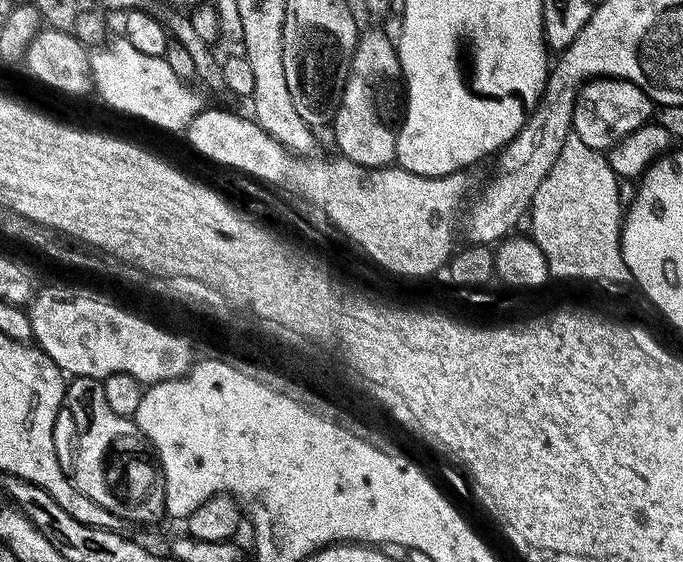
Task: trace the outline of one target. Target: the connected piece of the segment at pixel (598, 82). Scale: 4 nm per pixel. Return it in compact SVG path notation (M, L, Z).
M592 78L575 97L576 109L572 115L572 132L575 139L586 142L586 146L607 150L631 132L649 123L648 116L654 102L640 87L629 80L615 78Z

